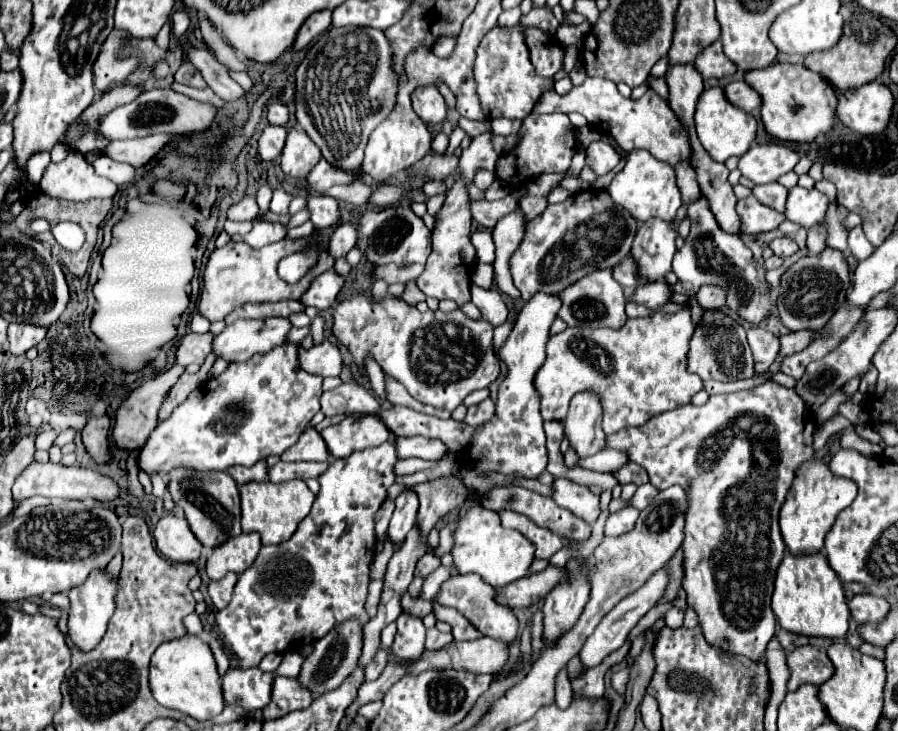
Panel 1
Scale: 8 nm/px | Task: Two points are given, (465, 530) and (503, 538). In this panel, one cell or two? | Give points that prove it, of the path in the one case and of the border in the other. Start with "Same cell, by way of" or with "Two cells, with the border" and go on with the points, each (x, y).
Same cell, by way of (482, 545)

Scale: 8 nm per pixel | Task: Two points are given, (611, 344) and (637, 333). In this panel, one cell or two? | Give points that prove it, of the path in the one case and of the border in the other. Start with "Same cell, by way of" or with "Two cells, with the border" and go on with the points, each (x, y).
Same cell, by way of (620, 335), (636, 335)

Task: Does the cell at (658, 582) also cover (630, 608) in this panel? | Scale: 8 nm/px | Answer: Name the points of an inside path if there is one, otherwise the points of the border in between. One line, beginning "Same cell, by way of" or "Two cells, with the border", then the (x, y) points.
Same cell, by way of (643, 597)

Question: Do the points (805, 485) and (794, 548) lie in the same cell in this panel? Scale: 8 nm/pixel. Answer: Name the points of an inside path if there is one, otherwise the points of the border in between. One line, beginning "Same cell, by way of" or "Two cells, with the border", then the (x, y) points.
Same cell, by way of (801, 499), (800, 522)

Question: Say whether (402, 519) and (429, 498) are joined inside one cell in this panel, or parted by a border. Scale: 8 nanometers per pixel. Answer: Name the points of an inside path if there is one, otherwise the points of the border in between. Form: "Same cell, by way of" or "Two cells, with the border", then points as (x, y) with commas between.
Two cells, with the border (409, 489), (413, 492), (416, 492), (417, 500), (419, 502), (417, 521)

